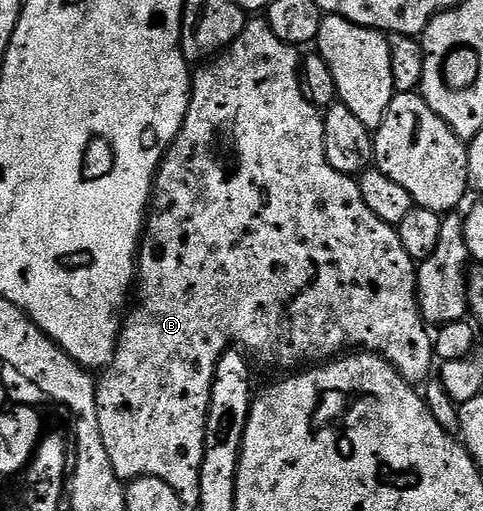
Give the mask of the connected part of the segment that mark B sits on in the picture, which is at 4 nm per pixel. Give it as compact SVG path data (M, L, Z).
M251 18L243 25L243 32L239 37L228 44L222 52L218 53L210 61L208 68L203 68L198 73L194 73L191 81L191 98L187 101L187 113L183 119L183 129L176 134L175 139L171 141L166 149L165 155L156 171L153 181L153 195L149 201L149 211L145 216L145 231L141 236L141 243L137 248L137 292L139 288L139 305L131 312L131 317L124 319L121 324L121 331L115 346L115 354L111 358L110 364L102 369L101 375L98 377L95 386L95 405L97 406L97 422L101 430L101 441L105 442L105 452L109 454L109 462L113 466L116 477L120 481L130 482L144 475L145 468L143 463L146 462L147 456L151 456L146 471L152 476L156 476L158 480L163 480L168 486L176 490L184 490L183 488L198 489L199 486L199 462L203 458L203 437L207 426L207 402L209 399L209 385L215 374L215 362L217 354L222 353L228 347L227 340L232 340L232 345L238 346L240 349L246 350L252 357L256 356L263 364L272 364L275 368L291 368L287 370L299 370L304 366L314 365L316 362L327 362L332 358L338 357L344 350L362 350L364 352L374 352L375 355L388 360L393 367L398 370L399 375L404 378L412 378L411 376L419 376L423 372L423 360L432 359L433 356L433 336L429 331L428 325L422 316L419 315L419 307L415 303L415 273L417 271L416 261L411 259L409 254L405 254L405 250L401 246L401 238L398 231L392 225L381 222L381 218L377 218L377 214L373 214L373 210L369 210L369 206L365 206L365 202L361 198L358 183L352 177L341 174L337 170L333 170L333 166L329 166L329 162L325 158L325 150L323 149L323 122L316 105L312 104L303 94L303 89L299 87L299 69L301 67L301 56L292 45L281 42L281 38L277 38L269 30L266 19Z

